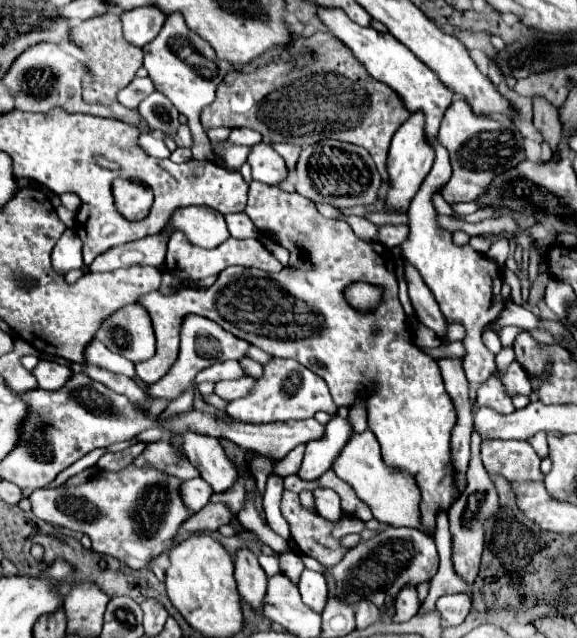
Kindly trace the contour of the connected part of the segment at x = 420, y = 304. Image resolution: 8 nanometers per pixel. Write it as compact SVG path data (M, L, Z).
M405 261L405 279L409 285L409 299L413 303L417 321L423 323L425 327L433 329L437 333L437 337L443 337L447 327L445 327L445 319L437 307L437 301L433 299L429 287L425 287L421 275L417 275L417 269L409 261Z

